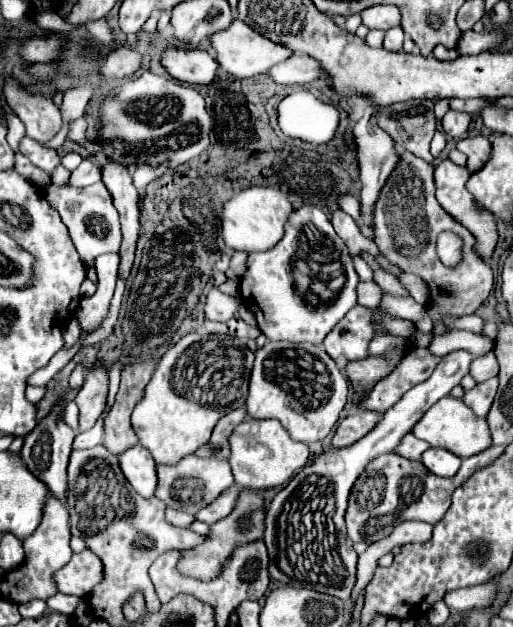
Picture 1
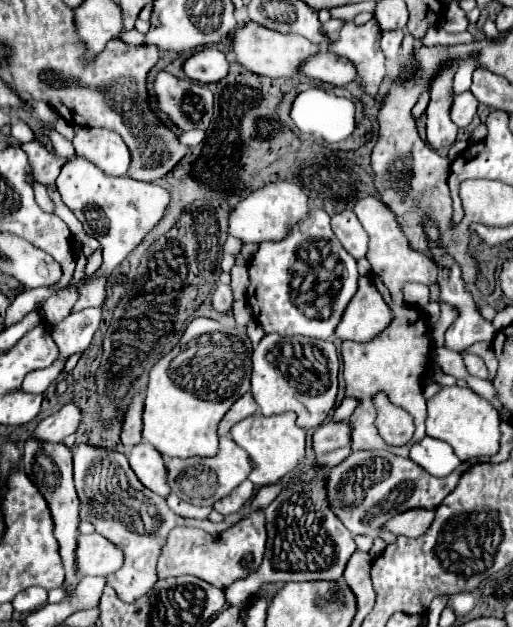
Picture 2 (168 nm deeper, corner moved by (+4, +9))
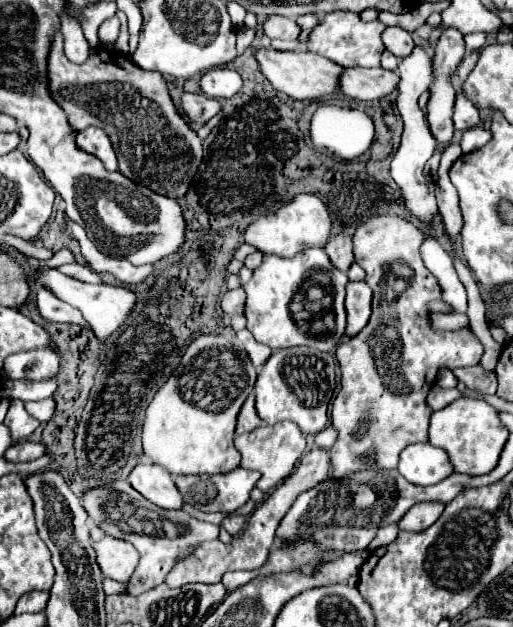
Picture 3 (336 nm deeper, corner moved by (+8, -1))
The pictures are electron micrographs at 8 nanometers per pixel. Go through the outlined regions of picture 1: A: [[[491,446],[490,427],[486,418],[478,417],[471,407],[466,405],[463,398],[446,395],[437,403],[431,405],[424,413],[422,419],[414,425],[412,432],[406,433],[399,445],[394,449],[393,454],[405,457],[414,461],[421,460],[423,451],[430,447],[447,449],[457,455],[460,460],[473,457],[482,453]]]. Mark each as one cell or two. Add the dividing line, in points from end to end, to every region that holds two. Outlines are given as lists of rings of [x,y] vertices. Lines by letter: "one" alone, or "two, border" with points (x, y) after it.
A: two, border (410, 432), (420, 438), (430, 446)

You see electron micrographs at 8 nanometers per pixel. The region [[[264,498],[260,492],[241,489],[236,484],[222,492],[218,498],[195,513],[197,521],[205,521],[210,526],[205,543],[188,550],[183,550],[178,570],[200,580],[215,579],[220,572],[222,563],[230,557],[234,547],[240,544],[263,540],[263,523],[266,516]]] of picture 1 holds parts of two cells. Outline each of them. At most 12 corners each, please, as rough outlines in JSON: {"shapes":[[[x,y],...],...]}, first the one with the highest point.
{"shapes":[[[236,484],[195,513],[208,525],[237,507],[241,487]],[[241,489],[237,507],[183,550],[178,570],[215,579],[234,547],[263,540],[260,492]]]}

